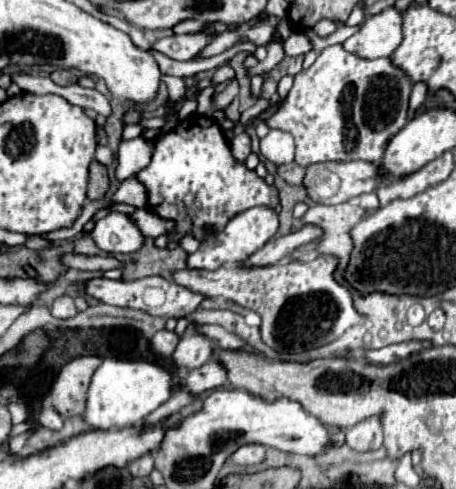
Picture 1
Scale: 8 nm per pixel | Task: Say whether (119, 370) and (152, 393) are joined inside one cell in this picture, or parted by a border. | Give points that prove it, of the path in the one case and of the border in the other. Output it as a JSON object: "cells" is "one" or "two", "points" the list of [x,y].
{"cells":"one","points":[[136,379]]}

